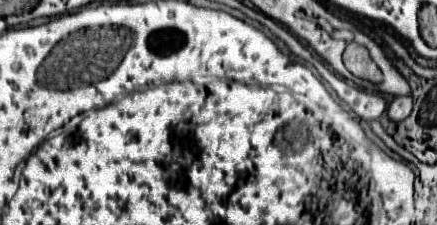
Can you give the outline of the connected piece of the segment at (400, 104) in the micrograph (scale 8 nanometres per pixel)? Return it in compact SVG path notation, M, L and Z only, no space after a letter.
M399 96L399 98L393 98L393 102L389 104L389 118L399 122L399 120L405 120L413 110L413 98L411 96Z

